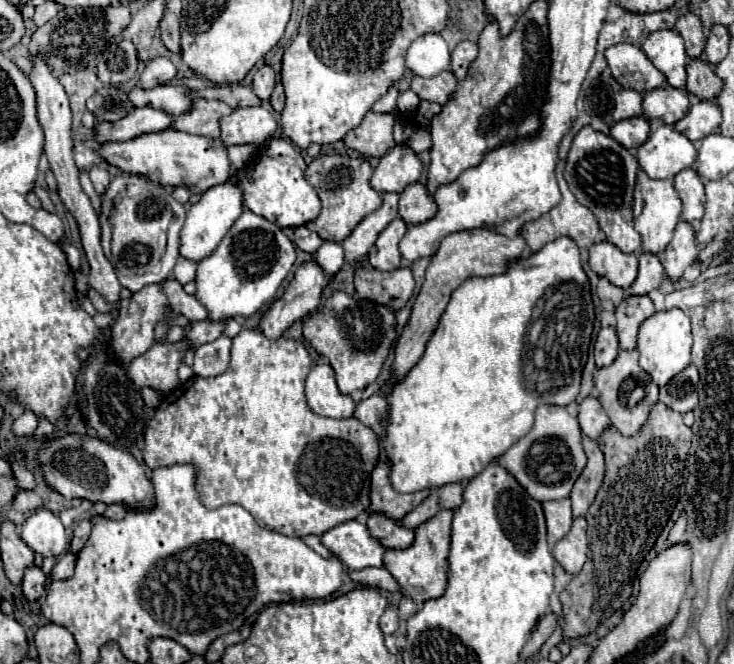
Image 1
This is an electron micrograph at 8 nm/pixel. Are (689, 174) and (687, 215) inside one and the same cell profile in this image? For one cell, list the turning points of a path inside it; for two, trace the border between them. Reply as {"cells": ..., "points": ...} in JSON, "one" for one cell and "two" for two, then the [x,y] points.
{"cells":"one","points":[[691,195]]}

